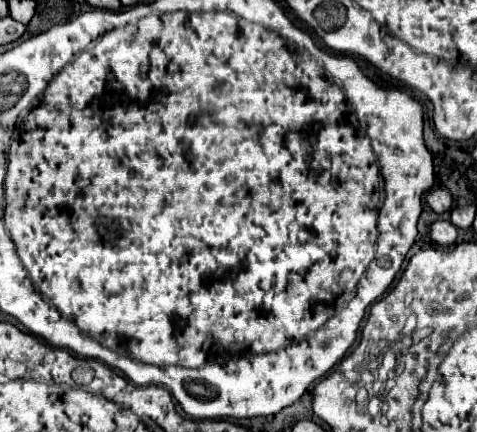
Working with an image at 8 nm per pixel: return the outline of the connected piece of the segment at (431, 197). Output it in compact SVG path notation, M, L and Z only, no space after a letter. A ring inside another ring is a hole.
M434 187L434 189L430 189L430 191L426 193L426 203L428 203L428 207L430 207L434 213L442 215L444 211L450 211L450 209L452 209L452 195L450 195L448 189Z

